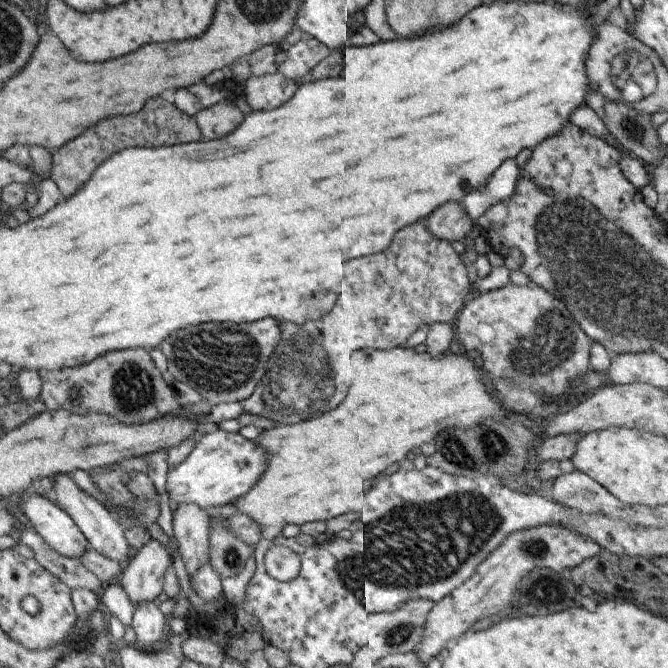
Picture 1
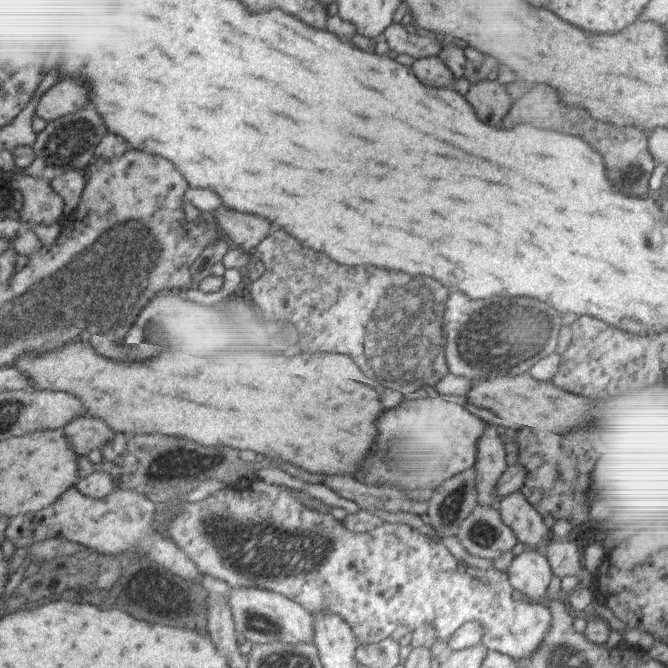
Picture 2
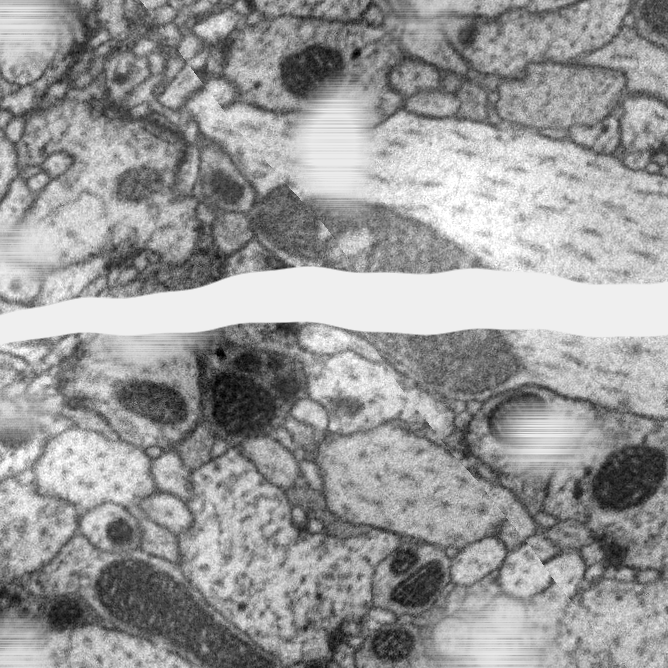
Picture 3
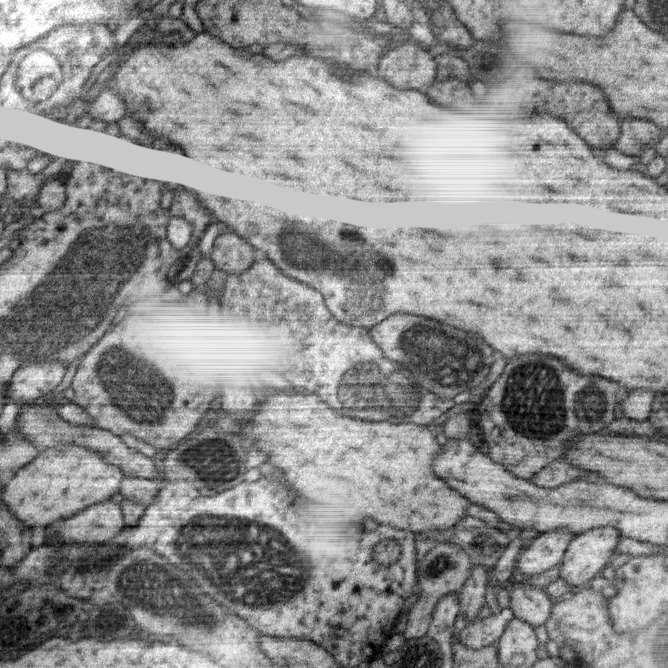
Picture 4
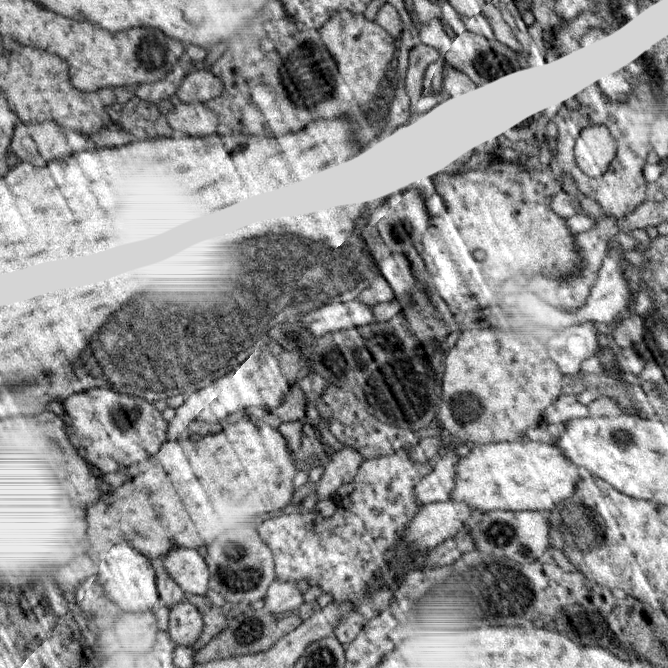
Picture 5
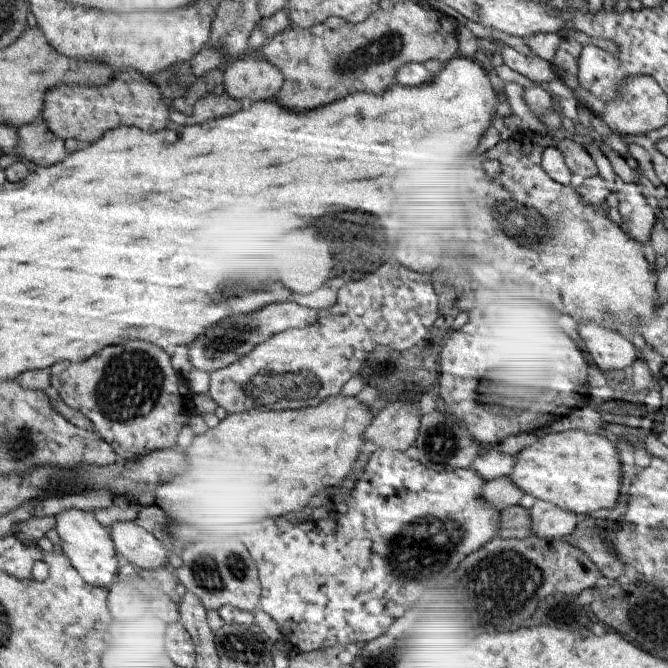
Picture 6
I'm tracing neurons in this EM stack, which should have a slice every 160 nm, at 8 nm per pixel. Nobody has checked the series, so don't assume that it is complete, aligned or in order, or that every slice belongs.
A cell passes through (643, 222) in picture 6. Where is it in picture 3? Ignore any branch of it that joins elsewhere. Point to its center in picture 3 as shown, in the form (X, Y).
(13, 282)

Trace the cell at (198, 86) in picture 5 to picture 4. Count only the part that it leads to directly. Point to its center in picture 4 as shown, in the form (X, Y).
(408, 67)

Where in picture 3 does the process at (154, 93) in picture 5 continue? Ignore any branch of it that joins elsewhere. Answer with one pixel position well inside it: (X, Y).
(421, 40)

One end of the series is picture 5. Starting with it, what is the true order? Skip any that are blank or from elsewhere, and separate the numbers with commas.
5, 3, 6, 4, 1, 2

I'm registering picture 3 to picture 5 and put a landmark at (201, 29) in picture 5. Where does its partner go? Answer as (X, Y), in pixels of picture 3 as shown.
(432, 20)

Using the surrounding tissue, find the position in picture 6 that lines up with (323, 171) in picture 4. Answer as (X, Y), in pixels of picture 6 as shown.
(346, 182)

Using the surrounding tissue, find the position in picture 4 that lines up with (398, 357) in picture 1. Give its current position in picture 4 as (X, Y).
(267, 387)

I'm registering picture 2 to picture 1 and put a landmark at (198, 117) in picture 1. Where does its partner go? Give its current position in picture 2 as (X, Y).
(513, 95)

